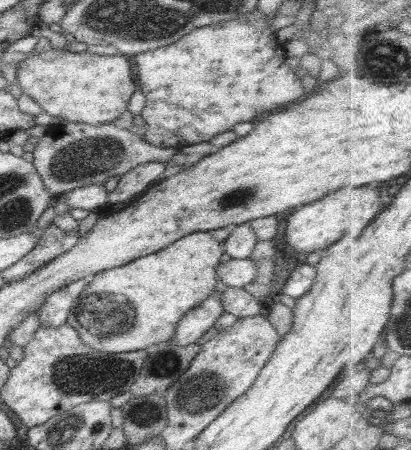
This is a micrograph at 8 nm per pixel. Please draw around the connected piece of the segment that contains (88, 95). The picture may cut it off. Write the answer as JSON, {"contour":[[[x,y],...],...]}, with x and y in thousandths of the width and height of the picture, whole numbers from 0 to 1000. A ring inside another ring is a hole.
{"contour":[[[122,107],[78,120],[41,149],[46,191],[83,224],[85,240],[163,271],[224,278],[277,271],[309,247],[319,211],[338,198],[324,136],[299,120],[246,124]]]}

